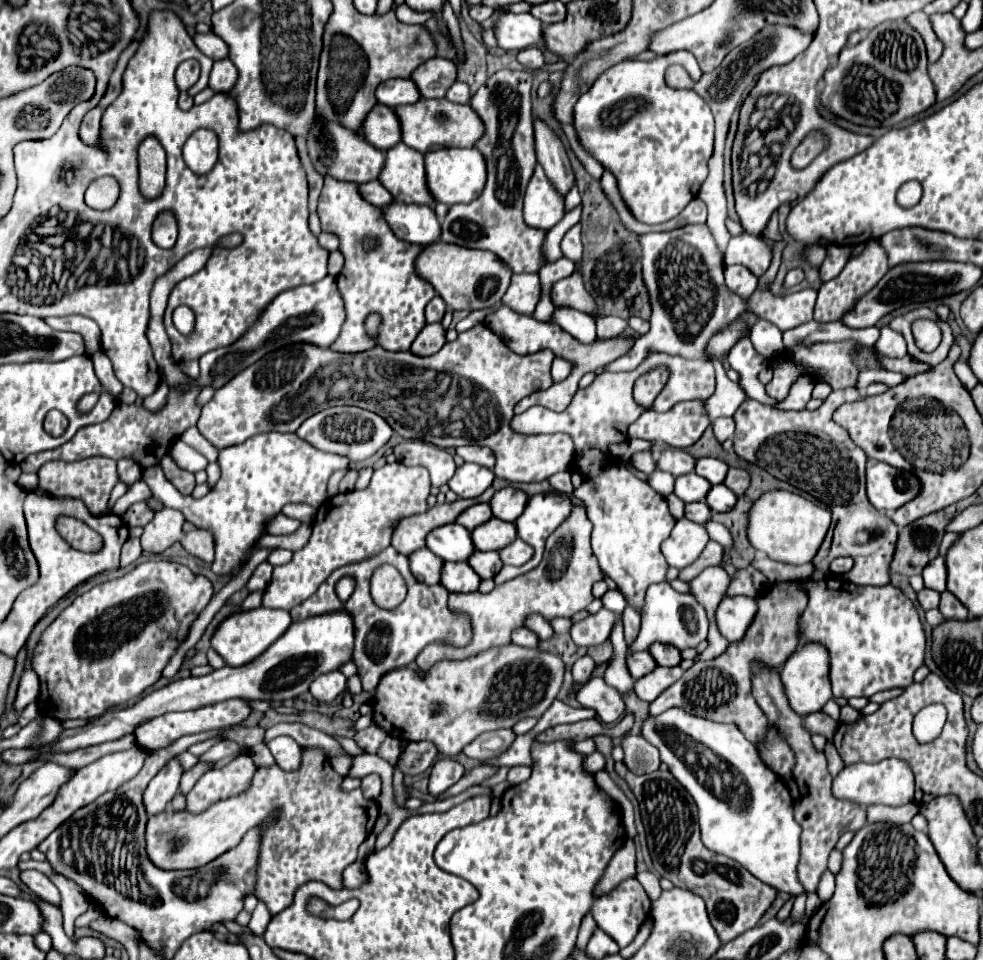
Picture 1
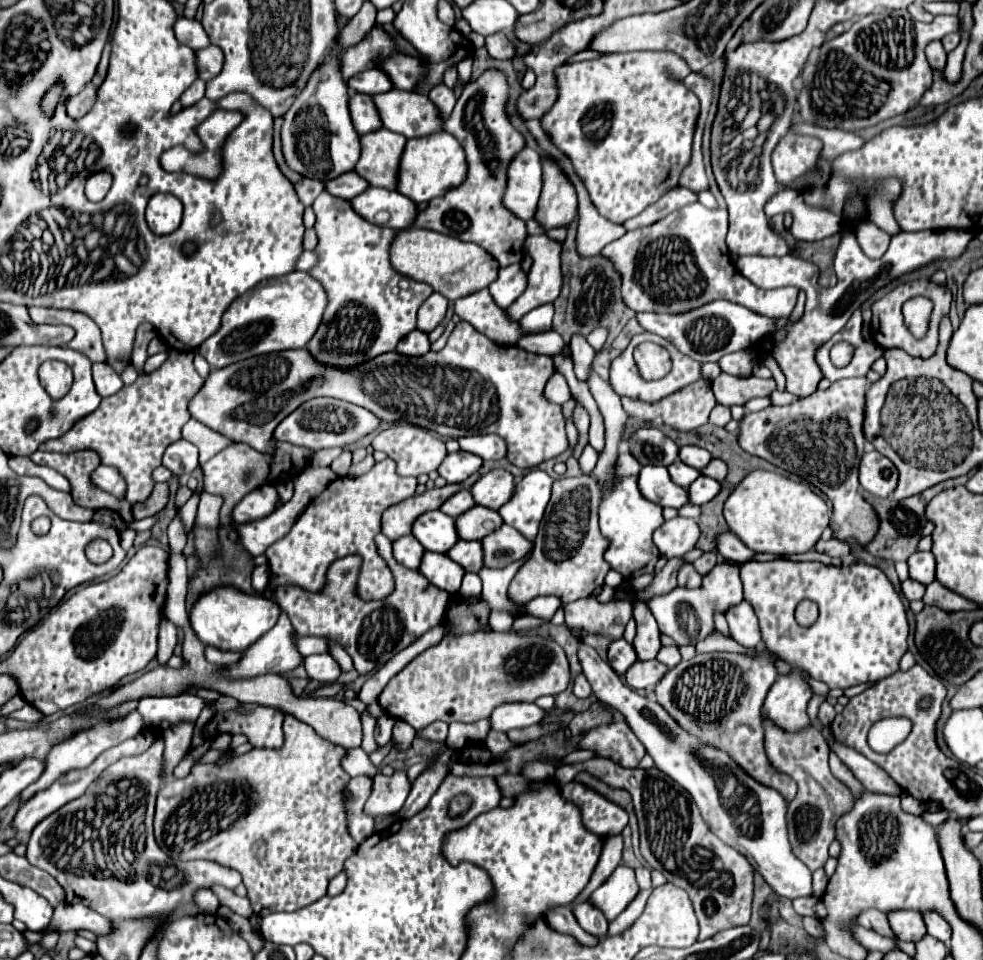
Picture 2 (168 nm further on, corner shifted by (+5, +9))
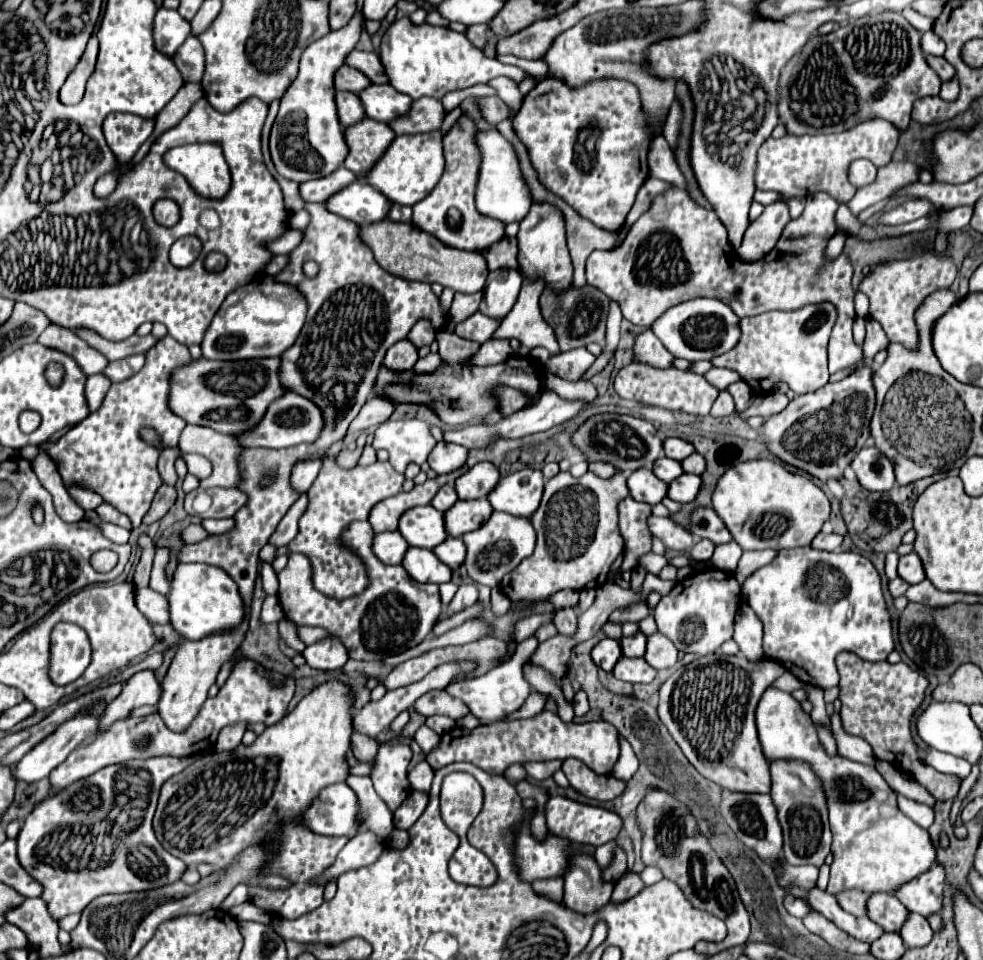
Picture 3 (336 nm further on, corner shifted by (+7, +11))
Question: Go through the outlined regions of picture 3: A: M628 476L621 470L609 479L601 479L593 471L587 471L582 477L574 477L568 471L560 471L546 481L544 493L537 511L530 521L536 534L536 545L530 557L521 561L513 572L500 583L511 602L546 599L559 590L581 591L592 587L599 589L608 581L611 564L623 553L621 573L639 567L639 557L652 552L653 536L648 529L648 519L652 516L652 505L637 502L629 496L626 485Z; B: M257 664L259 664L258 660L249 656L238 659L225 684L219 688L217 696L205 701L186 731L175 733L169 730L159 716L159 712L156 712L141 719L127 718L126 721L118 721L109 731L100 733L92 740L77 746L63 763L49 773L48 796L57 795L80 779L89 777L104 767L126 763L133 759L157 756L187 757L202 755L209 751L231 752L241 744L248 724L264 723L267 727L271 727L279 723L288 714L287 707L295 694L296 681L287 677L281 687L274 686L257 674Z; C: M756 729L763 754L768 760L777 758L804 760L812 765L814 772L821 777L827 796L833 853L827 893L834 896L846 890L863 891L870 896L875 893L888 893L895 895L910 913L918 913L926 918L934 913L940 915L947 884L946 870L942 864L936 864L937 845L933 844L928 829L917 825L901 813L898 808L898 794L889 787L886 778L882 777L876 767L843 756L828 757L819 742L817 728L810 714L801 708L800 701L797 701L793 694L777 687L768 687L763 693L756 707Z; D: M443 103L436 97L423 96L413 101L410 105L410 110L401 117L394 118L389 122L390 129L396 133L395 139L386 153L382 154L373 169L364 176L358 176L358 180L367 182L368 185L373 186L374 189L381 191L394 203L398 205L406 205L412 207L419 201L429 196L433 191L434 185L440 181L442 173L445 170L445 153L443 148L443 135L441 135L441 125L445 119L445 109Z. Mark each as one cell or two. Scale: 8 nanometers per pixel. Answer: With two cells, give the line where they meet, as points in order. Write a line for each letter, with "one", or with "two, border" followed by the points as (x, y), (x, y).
A: two, border (628, 496), (617, 505), (617, 526), (623, 541), (622, 552)
B: two, border (247, 724), (244, 721), (237, 721), (225, 726), (218, 733), (213, 750)
C: two, border (935, 864), (899, 886), (894, 891), (894, 894)
D: two, border (438, 130), (403, 133), (396, 136)

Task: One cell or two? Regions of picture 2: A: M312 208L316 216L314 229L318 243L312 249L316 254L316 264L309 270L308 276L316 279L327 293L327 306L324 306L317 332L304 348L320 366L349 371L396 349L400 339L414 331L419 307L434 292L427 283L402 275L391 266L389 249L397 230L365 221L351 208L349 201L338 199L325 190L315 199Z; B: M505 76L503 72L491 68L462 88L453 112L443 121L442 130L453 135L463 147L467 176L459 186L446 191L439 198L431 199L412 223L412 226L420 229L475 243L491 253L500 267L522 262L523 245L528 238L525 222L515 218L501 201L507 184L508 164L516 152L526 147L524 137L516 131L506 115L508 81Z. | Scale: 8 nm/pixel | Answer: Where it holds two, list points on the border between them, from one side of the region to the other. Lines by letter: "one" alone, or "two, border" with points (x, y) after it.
A: one
B: one

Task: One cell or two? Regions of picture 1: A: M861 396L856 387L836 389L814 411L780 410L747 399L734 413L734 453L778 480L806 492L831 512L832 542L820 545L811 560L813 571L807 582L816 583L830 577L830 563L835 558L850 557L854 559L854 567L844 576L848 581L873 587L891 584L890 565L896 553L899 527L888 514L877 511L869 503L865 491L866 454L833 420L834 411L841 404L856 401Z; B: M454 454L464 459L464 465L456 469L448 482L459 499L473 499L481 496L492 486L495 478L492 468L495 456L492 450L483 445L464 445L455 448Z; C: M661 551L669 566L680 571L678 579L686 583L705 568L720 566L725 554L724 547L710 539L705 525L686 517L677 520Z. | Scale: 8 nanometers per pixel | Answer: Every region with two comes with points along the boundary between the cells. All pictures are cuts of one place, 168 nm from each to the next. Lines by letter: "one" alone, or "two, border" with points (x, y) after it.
A: one
B: two, border (465, 463), (474, 462), (491, 469)
C: two, border (710, 539), (703, 547), (699, 556), (686, 567), (679, 570)

